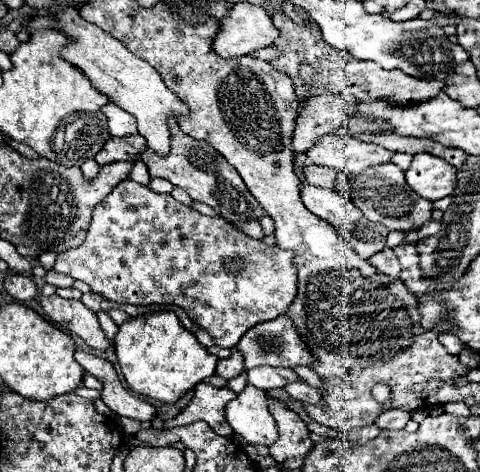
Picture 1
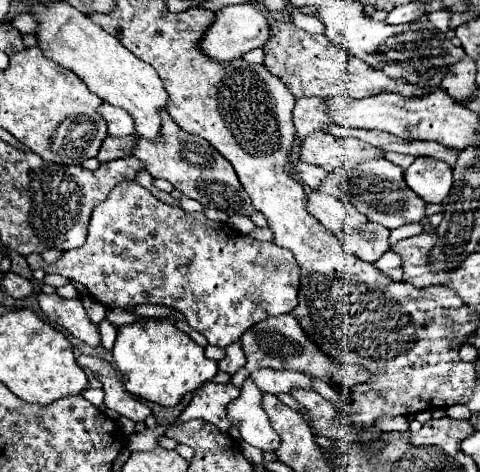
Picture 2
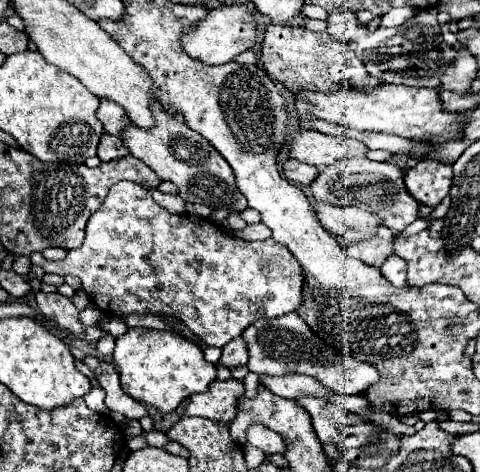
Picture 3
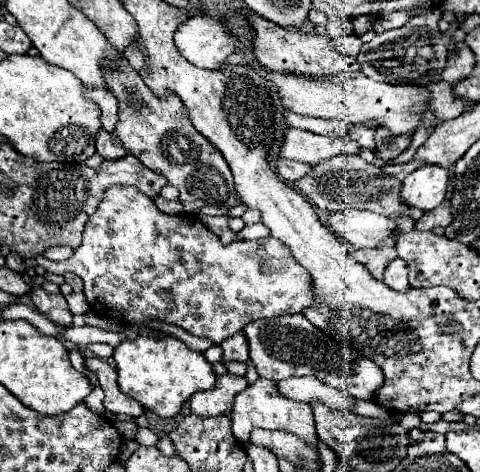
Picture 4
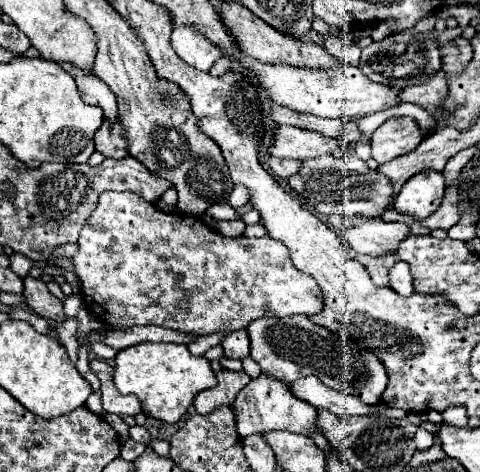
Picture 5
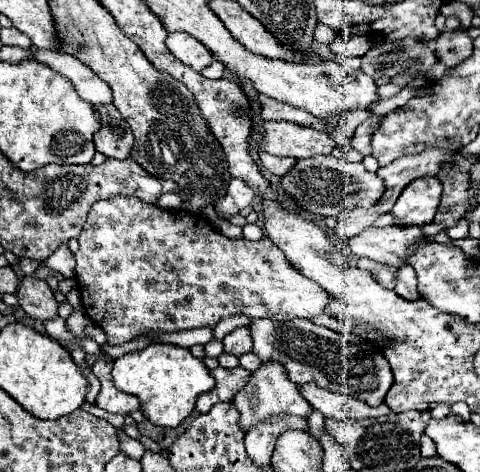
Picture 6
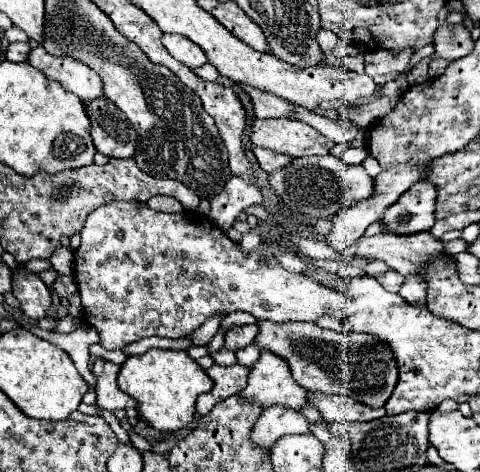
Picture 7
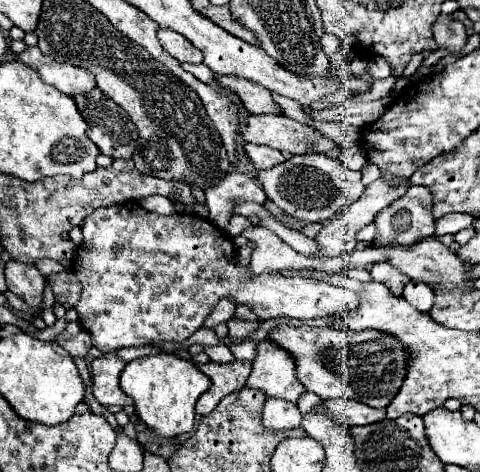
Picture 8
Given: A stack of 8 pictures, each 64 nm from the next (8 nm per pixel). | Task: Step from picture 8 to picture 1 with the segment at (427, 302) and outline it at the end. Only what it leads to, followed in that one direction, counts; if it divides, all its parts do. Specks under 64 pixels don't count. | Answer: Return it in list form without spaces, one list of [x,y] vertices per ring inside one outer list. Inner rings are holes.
[[[384,248],[382,252],[378,252],[376,256],[370,258],[370,264],[376,266],[376,270],[380,274],[388,274],[392,278],[398,278],[400,276],[400,264],[398,264],[398,258],[394,254],[394,250],[390,248]]]

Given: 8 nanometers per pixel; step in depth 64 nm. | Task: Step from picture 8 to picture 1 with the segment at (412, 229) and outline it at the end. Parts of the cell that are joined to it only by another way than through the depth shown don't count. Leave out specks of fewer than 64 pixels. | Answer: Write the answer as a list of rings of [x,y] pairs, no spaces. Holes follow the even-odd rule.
[[[426,152],[416,154],[406,170],[406,182],[422,198],[436,202],[448,196],[456,186],[456,168],[452,168],[446,160],[428,156]]]

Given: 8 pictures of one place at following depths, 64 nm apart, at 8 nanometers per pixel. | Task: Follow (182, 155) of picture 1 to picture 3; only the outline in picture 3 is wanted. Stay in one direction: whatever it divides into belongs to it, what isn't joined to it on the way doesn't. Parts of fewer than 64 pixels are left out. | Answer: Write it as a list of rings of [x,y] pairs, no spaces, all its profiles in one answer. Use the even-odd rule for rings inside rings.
[[[156,100],[150,104],[154,126],[144,130],[136,124],[128,124],[124,132],[120,132],[120,138],[124,140],[124,146],[130,150],[132,156],[144,160],[162,180],[168,180],[178,186],[180,196],[184,202],[192,204],[206,204],[214,210],[230,210],[230,212],[242,212],[248,208],[244,196],[236,188],[234,172],[230,164],[220,156],[218,150],[212,148],[212,144],[206,142],[198,132],[188,128],[184,116],[180,112],[168,112],[164,106]]]

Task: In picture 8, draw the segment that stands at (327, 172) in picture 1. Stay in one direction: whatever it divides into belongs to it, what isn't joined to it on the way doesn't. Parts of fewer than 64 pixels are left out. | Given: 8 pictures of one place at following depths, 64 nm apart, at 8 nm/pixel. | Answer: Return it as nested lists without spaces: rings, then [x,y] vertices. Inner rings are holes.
[[[244,142],[244,152],[250,158],[250,162],[254,164],[254,168],[258,168],[258,170],[268,170],[268,168],[286,160],[282,156],[282,152],[278,152],[274,148],[268,148],[268,146],[250,144],[250,142]]]

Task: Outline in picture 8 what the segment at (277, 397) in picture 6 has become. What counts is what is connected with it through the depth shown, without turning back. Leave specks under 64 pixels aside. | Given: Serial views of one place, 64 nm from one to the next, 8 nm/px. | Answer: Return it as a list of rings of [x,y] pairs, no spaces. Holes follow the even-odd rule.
[[[272,340],[258,342],[246,384],[250,388],[264,390],[266,396],[280,396],[294,402],[298,402],[302,392],[306,392],[306,388],[296,380],[294,358]]]

